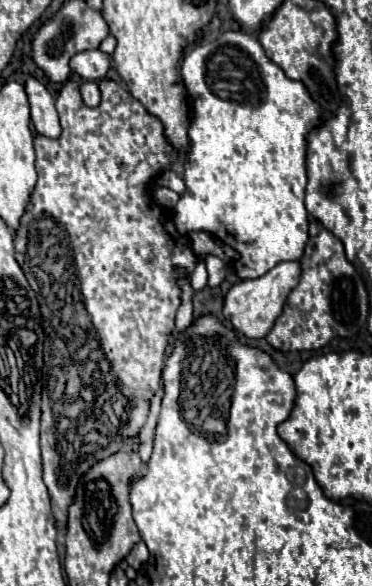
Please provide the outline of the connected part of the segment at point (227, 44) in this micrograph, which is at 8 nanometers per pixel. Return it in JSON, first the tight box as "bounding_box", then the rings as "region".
{"bounding_box":[174,30,320,280],"region":[[[230,30],[230,32],[222,32],[214,42],[208,44],[200,44],[194,46],[182,60],[182,82],[188,90],[188,94],[192,96],[192,108],[194,108],[194,116],[188,128],[188,152],[184,154],[184,172],[182,172],[182,180],[186,182],[186,192],[184,196],[178,200],[176,208],[174,208],[174,224],[178,228],[178,232],[186,234],[192,230],[204,230],[210,232],[214,238],[218,238],[220,242],[232,246],[234,250],[240,252],[240,258],[232,262],[234,272],[238,274],[238,278],[246,280],[246,278],[258,278],[262,274],[266,274],[272,266],[276,266],[278,262],[284,260],[300,260],[302,258],[302,248],[306,246],[308,240],[308,212],[304,208],[304,188],[306,188],[306,134],[320,124],[320,108],[318,104],[310,98],[306,86],[298,80],[290,80],[282,68],[278,68],[262,50],[258,38],[246,30]]]}

